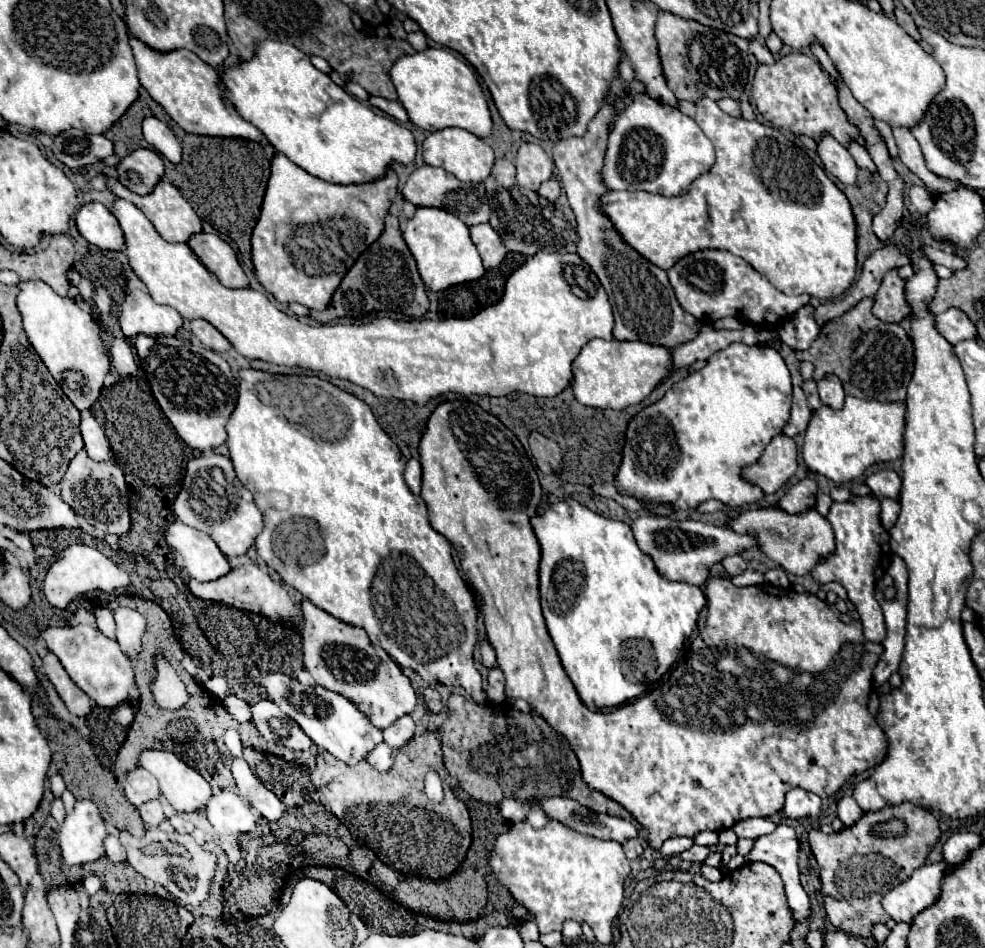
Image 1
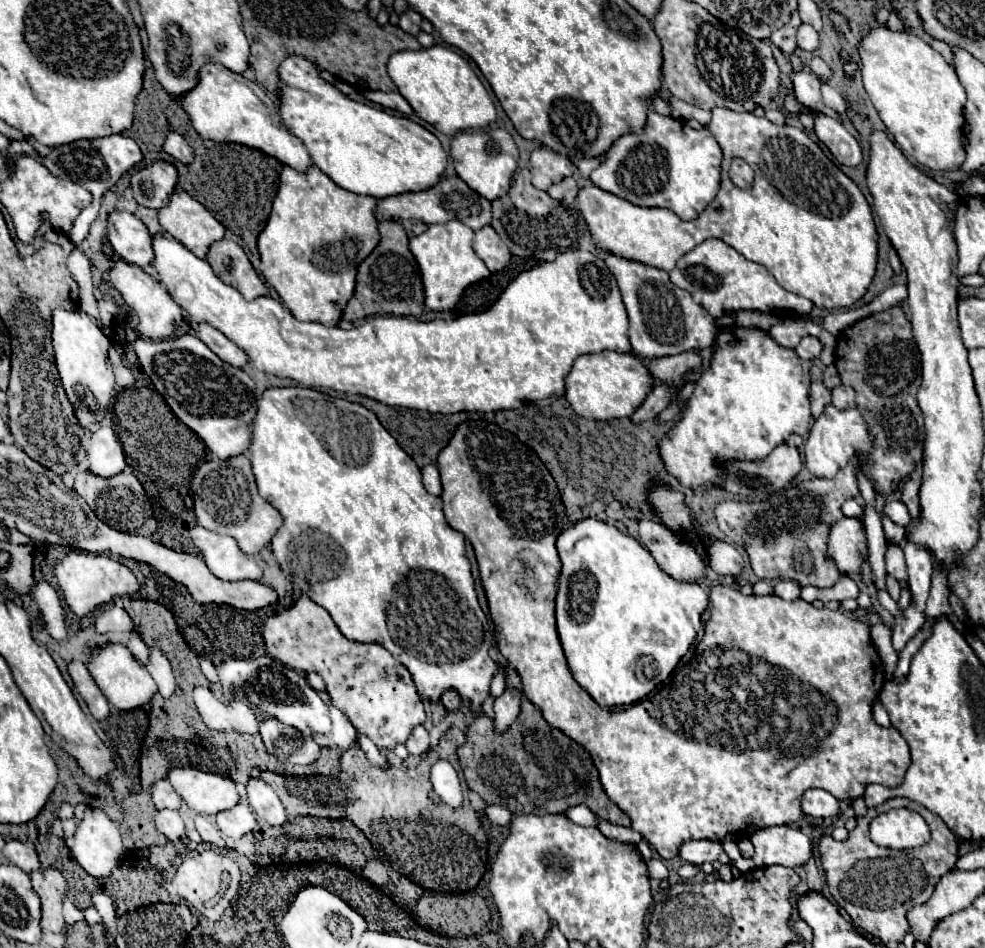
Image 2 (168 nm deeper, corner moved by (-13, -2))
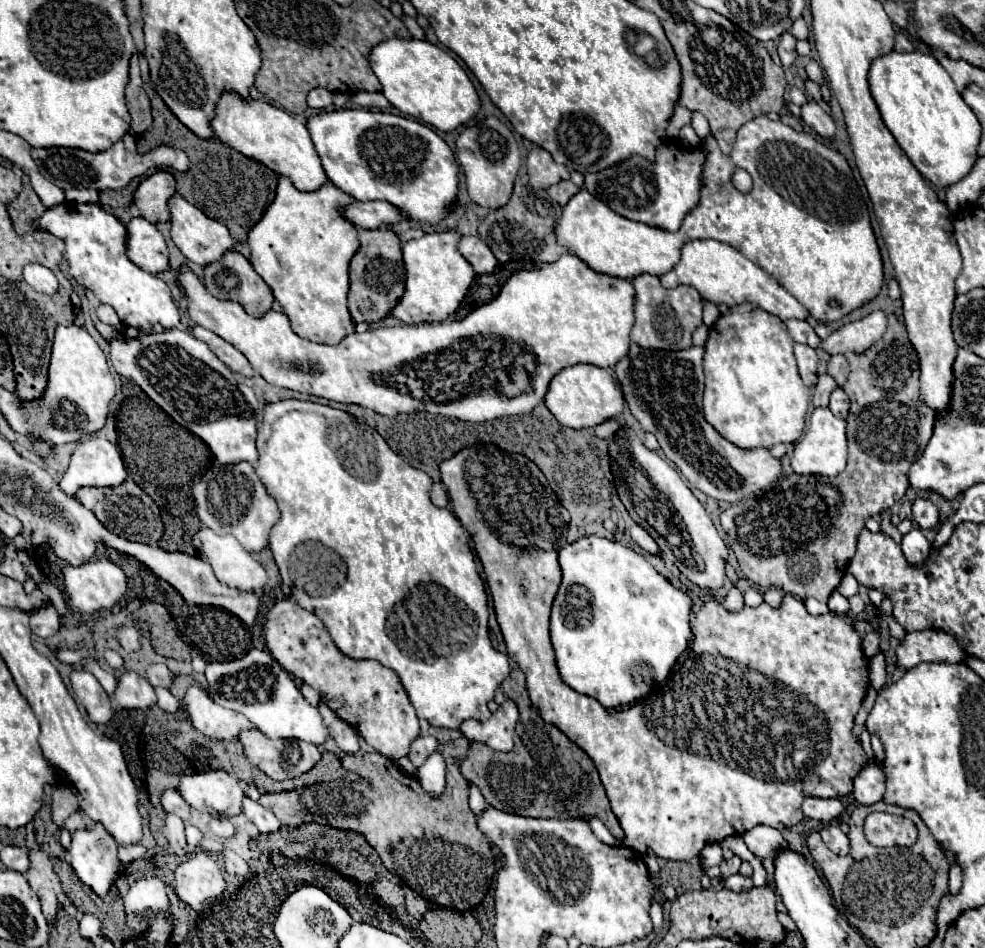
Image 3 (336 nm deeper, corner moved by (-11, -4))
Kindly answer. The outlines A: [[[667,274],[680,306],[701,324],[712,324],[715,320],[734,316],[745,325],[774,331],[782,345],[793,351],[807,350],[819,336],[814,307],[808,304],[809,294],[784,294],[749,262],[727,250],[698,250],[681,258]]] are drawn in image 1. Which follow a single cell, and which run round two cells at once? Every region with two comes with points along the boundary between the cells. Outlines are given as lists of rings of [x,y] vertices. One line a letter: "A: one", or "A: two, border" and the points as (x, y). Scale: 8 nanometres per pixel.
A: two, border (807, 304), (804, 303), (775, 332)

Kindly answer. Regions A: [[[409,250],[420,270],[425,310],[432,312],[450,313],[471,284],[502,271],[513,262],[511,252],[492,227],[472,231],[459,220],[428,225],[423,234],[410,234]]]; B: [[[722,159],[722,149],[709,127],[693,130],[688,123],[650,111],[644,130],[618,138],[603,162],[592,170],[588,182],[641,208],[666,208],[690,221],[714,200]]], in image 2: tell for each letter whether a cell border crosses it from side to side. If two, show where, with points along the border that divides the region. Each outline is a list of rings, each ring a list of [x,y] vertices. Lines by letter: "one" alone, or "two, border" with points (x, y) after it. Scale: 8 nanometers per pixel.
A: two, border (475, 231), (471, 240), (471, 248), (490, 273)
B: one

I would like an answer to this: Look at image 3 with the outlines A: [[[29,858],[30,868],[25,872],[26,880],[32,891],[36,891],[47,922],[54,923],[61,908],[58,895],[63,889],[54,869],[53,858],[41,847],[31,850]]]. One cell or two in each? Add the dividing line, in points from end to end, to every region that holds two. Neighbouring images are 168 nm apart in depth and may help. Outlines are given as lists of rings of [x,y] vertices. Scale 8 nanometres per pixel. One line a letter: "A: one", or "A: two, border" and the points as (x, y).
A: one

